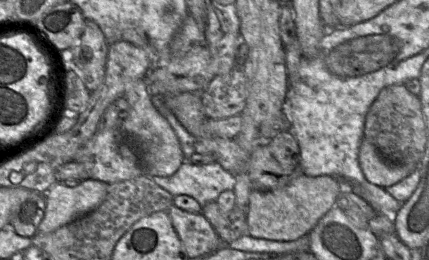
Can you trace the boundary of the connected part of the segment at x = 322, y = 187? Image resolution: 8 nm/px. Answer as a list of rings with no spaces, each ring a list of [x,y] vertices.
[[[298,175],[287,185],[273,191],[252,190],[249,194],[247,208],[248,235],[254,238],[273,241],[294,241],[308,235],[319,220],[335,206],[337,196],[343,189],[343,183],[332,176],[305,176]]]

